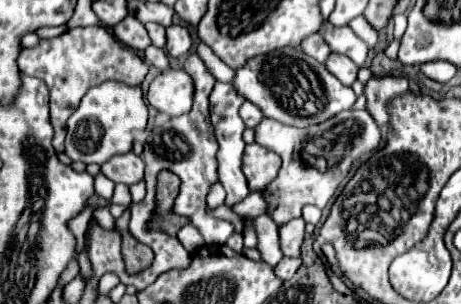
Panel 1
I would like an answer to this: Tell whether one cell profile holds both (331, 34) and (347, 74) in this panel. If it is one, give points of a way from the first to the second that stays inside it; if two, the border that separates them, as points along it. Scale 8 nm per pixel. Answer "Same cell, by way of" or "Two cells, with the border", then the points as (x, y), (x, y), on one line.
Two cells, with the border (330, 53), (344, 54), (345, 56), (351, 58), (351, 60), (355, 64), (357, 64), (357, 66), (360, 67)

